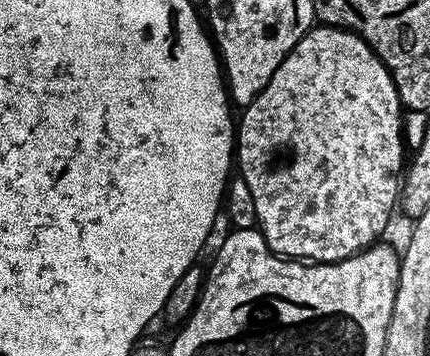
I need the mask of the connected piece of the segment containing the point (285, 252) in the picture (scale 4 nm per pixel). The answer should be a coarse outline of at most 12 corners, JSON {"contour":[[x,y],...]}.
{"contour":[[314,25],[239,114],[275,254],[338,262],[399,202],[391,72]]}

